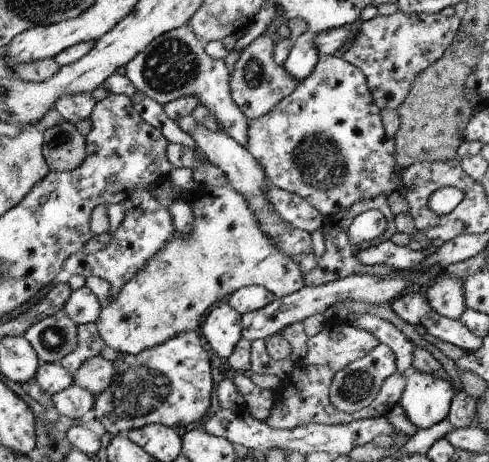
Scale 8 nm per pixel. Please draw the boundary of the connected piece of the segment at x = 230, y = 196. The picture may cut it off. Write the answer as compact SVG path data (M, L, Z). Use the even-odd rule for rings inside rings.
M229 187L201 189L200 192L202 198L190 202L193 212L190 232L184 236L175 230L173 237L119 290L114 291L110 282L99 276L89 276L85 280L85 286L100 299L101 313L94 324L106 346L124 355L135 355L182 333L196 331L200 326L200 318L210 306L242 287L260 285L282 298L297 293L306 285L299 260L286 256L269 240L243 195Z

